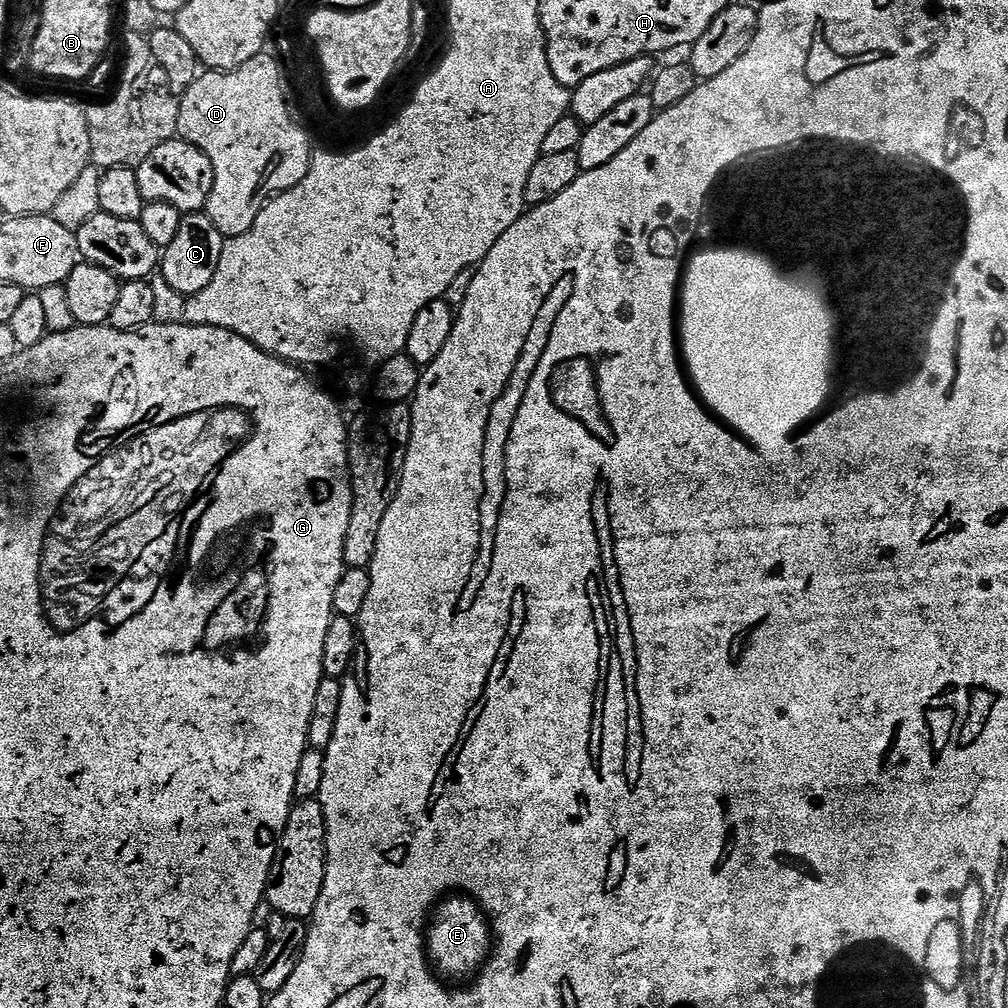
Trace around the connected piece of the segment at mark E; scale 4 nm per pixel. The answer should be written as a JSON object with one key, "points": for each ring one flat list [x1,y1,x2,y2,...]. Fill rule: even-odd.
{"points":[[463,894,441,899,426,928,426,951,437,977,448,982,464,982,475,977,490,955,490,925,480,905]]}

